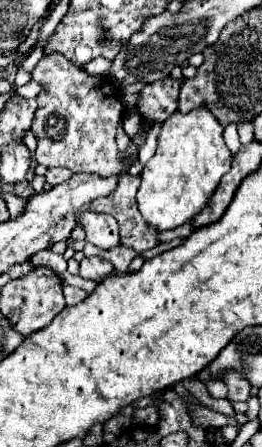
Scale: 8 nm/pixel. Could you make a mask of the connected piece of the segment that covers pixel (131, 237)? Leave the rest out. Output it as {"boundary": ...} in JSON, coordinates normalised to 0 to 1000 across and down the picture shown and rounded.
{"boundary":[[[481,387],[466,391],[466,405],[435,432],[374,450],[351,450],[336,468],[427,481],[458,503],[466,548],[511,557],[519,566],[542,566],[603,548],[603,521],[588,521],[588,512],[557,503],[550,485],[527,472],[519,459],[527,418],[534,418],[534,396],[504,396]]]}

